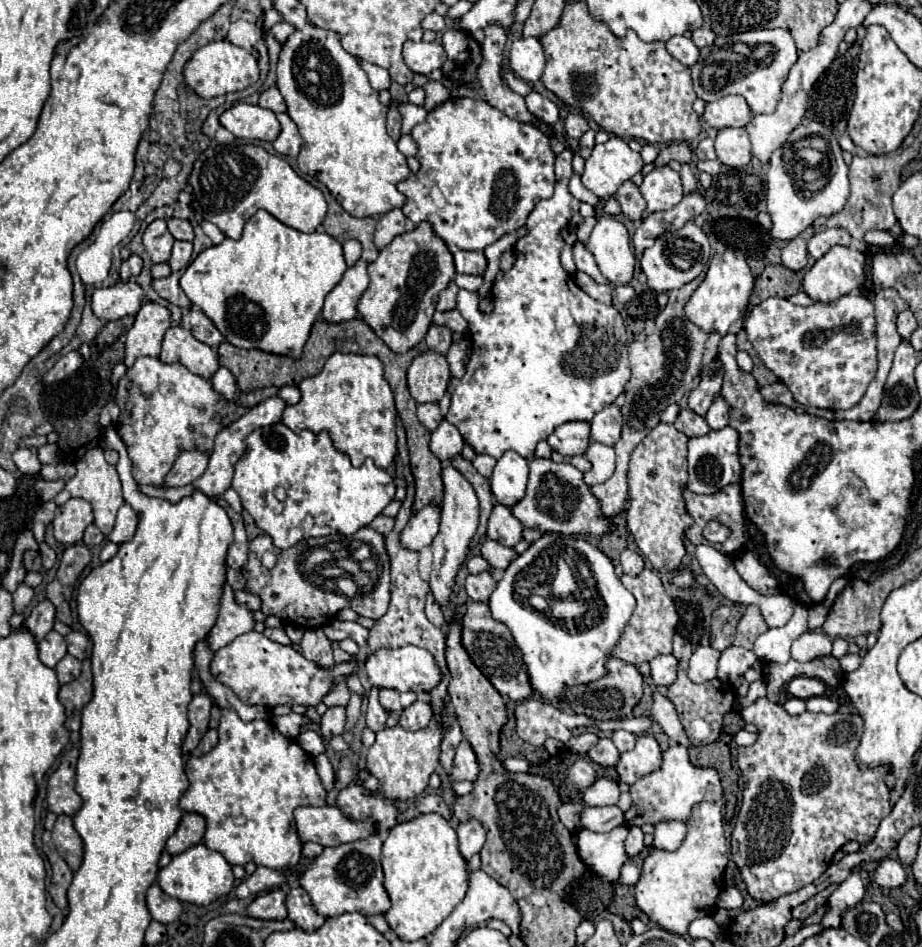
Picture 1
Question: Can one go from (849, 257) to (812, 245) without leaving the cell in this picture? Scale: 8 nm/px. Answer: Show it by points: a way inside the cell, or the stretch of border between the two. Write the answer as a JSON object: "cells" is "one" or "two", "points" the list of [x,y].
{"cells":"two","points":[[817,260],[819,258],[822,258],[827,252],[829,252],[829,250],[831,250],[833,246],[841,245],[842,247],[850,247],[853,245]]}

